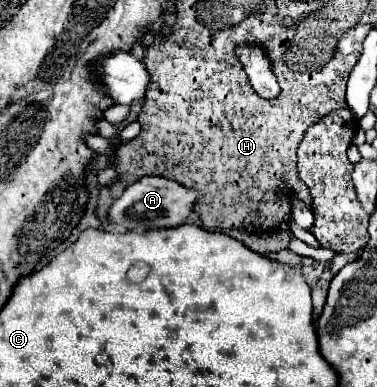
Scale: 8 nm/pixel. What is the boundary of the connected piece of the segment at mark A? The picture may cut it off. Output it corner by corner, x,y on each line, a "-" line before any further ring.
142,176
138,182
124,188
124,192
112,202
108,210
108,222
122,230
152,230
152,228
174,228
184,224
192,214
192,206
198,194
184,188
182,184
162,176

